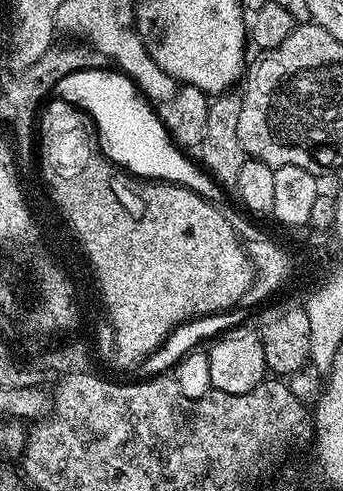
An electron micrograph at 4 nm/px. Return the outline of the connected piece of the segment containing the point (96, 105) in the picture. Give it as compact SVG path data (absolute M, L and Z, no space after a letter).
M85 68L82 72L74 72L61 78L61 82L57 82L54 95L60 100L78 104L84 112L91 115L95 121L95 130L99 133L101 147L112 164L140 178L180 184L183 188L197 192L215 208L226 209L224 189L210 175L204 174L198 167L195 169L187 161L188 153L172 140L159 121L158 111L122 72Z

